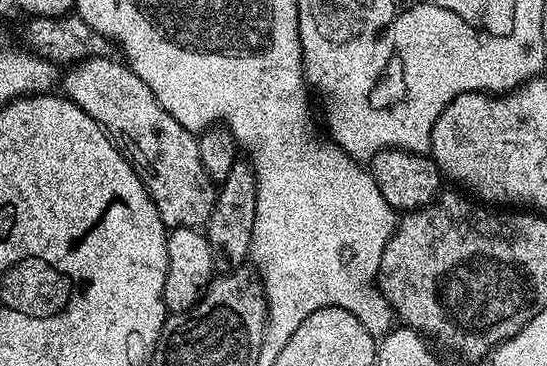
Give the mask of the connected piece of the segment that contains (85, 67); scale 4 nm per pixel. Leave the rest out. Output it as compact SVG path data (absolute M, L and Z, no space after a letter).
M91 57L63 70L63 96L104 128L116 148L127 157L142 179L162 223L169 229L200 229L207 226L216 201L217 186L203 169L197 134L190 132L154 99L154 91L138 79L123 60Z

